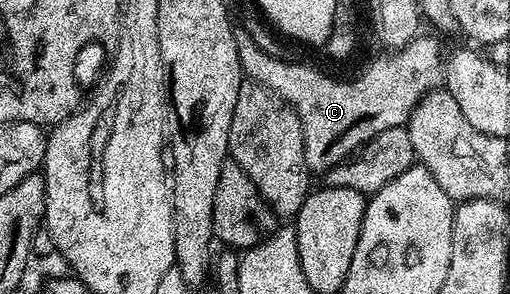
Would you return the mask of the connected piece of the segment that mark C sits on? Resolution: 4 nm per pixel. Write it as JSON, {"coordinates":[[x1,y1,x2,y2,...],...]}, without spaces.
{"coordinates":[[243,29,235,30,235,49,239,49,241,70,252,82,262,83,268,91,273,91,285,102,292,105,303,125,303,145,305,160,310,172,324,173,339,165,344,159,350,158,361,150,383,129,395,129,408,124,409,115,420,99,431,90,440,88,443,83,443,51,433,39,418,37,412,39,406,47,398,47,386,59,377,59,358,79,350,83,340,83,305,63,288,63,285,59,276,59,269,51,264,51]]}

